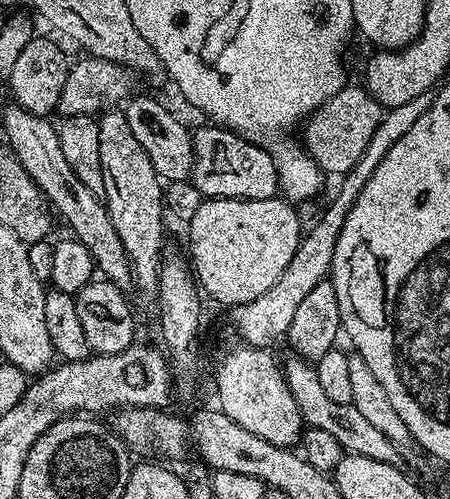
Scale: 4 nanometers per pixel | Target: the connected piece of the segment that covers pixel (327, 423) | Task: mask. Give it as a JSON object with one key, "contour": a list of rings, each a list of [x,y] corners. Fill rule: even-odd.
{"contour":[[[290,357],[286,365],[284,363],[284,376],[286,385],[300,409],[302,421],[306,427],[324,429],[329,435],[336,437],[336,441],[340,441],[343,452],[360,457],[372,457],[372,461],[393,464],[399,462],[400,448],[392,441],[388,441],[388,437],[384,437],[384,433],[380,433],[380,429],[374,428],[360,414],[360,409],[354,407],[353,403],[337,403],[330,400],[325,395],[324,389],[320,389],[317,370],[307,360]]]}

